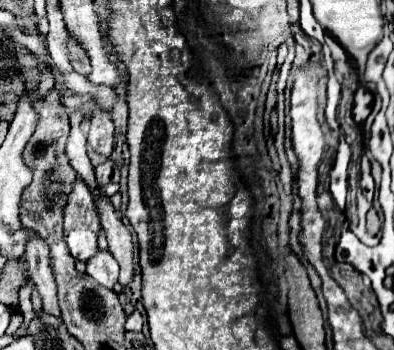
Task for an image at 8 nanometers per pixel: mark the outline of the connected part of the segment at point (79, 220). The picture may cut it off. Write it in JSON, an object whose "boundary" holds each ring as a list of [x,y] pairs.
{"boundary":[[[77,178],[73,182],[73,192],[69,194],[63,212],[63,236],[73,258],[83,262],[95,254],[97,230],[99,216],[93,202],[93,194],[89,192],[87,184],[81,178]]]}

